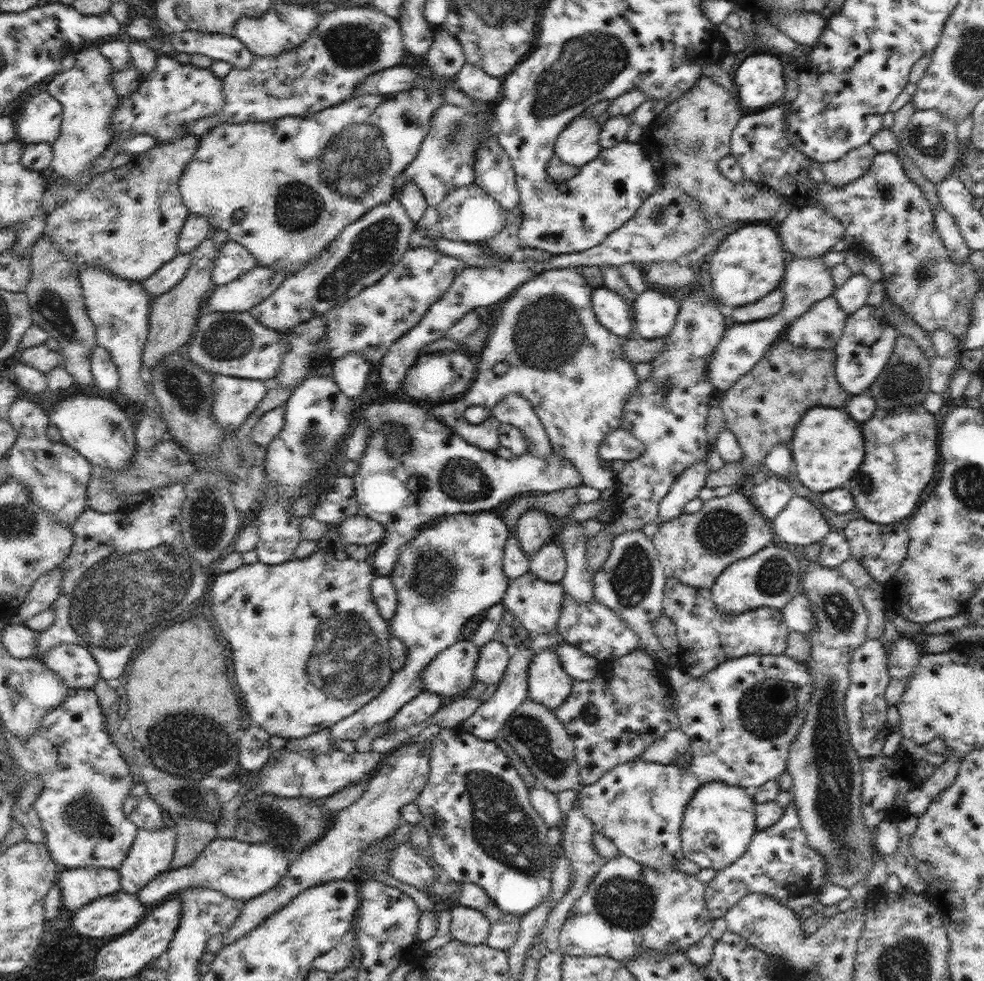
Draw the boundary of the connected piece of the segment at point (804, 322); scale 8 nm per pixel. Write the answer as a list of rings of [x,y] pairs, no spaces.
[[[830,295],[815,302],[808,312],[790,323],[784,337],[807,349],[834,349],[842,336],[846,318],[846,312]]]

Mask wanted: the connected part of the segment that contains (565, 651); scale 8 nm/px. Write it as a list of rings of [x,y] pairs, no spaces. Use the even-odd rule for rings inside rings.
[[[559,642],[554,648],[565,672],[574,680],[592,681],[598,671],[598,661],[585,654],[577,645]]]

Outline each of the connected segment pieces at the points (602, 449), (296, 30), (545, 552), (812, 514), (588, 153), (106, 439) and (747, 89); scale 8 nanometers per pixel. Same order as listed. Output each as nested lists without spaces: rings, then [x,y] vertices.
[[[624,427],[611,430],[602,438],[598,448],[598,454],[606,464],[613,460],[631,461],[637,459],[643,453],[642,441],[634,437]]]
[[[276,2],[264,15],[259,17],[245,16],[239,18],[234,25],[234,36],[242,41],[246,48],[254,55],[272,56],[282,53],[282,51],[300,46],[314,32],[322,16],[302,4],[292,4],[292,2]]]
[[[554,542],[542,545],[534,555],[530,555],[528,572],[538,575],[542,580],[561,582],[565,570],[565,552]]]
[[[796,494],[771,522],[776,538],[798,546],[823,541],[830,532],[830,524],[820,510],[810,500]]]
[[[580,113],[562,130],[554,144],[553,153],[559,156],[561,162],[580,169],[594,161],[603,150],[599,144],[601,128],[596,117]]]
[[[72,394],[54,402],[48,410],[47,422],[60,430],[62,440],[76,449],[93,465],[108,469],[126,469],[134,464],[136,441],[133,421],[128,419],[120,405],[112,398],[90,394]]]
[[[777,53],[776,56],[770,56],[770,54],[750,56],[750,58],[745,58],[742,61],[733,78],[742,108],[766,108],[778,103],[778,100],[782,102],[786,81],[783,68],[784,61],[785,58]]]

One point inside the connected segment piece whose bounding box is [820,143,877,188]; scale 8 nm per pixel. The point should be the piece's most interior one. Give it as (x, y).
(856, 162)

